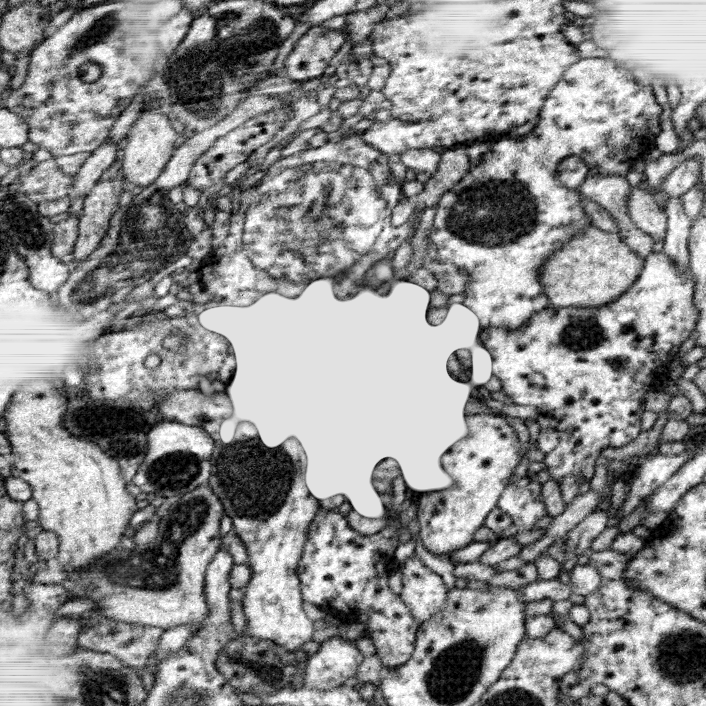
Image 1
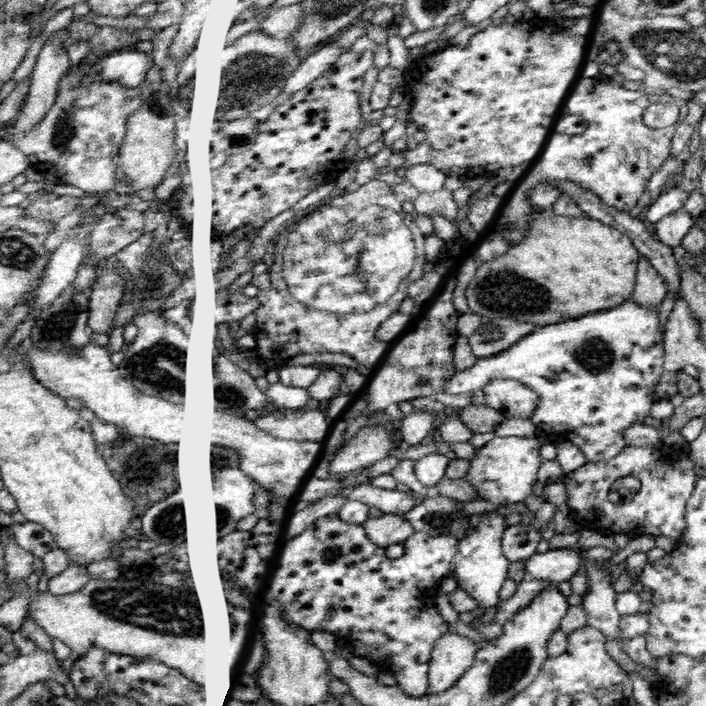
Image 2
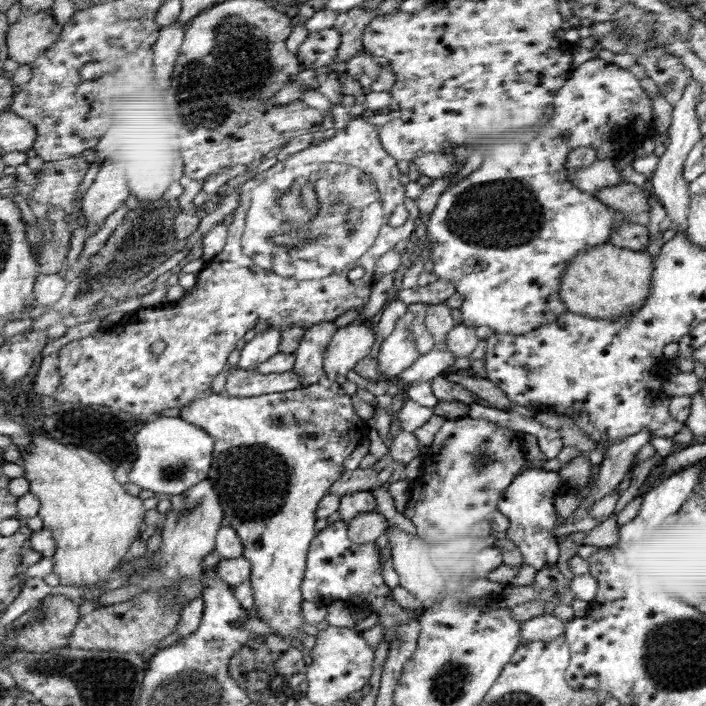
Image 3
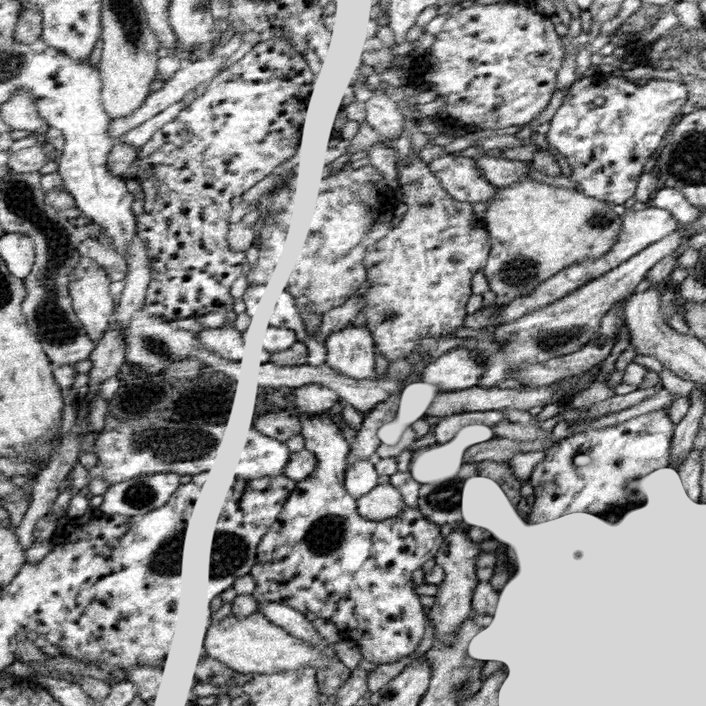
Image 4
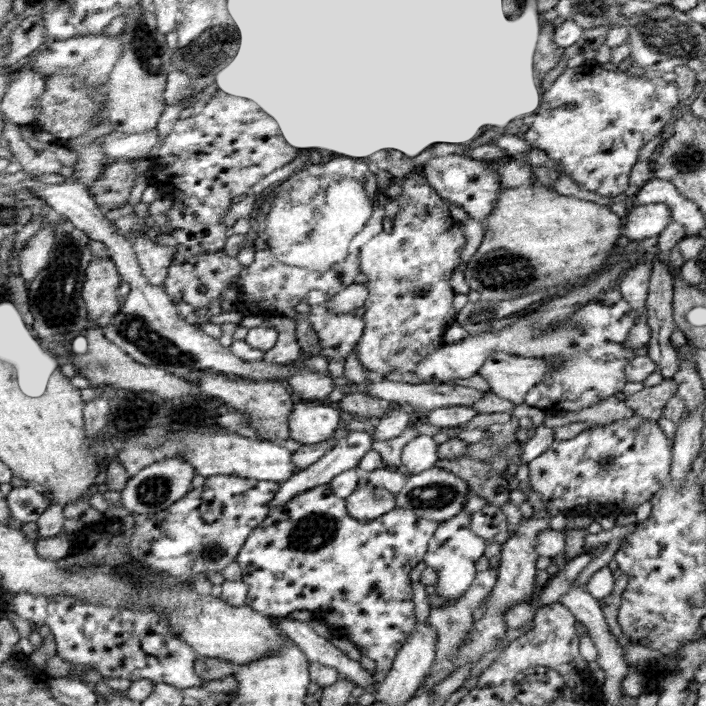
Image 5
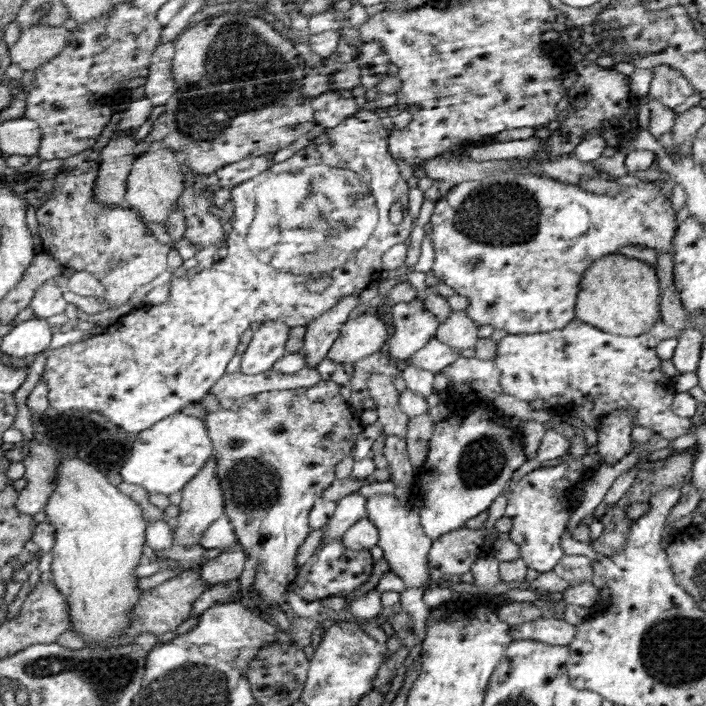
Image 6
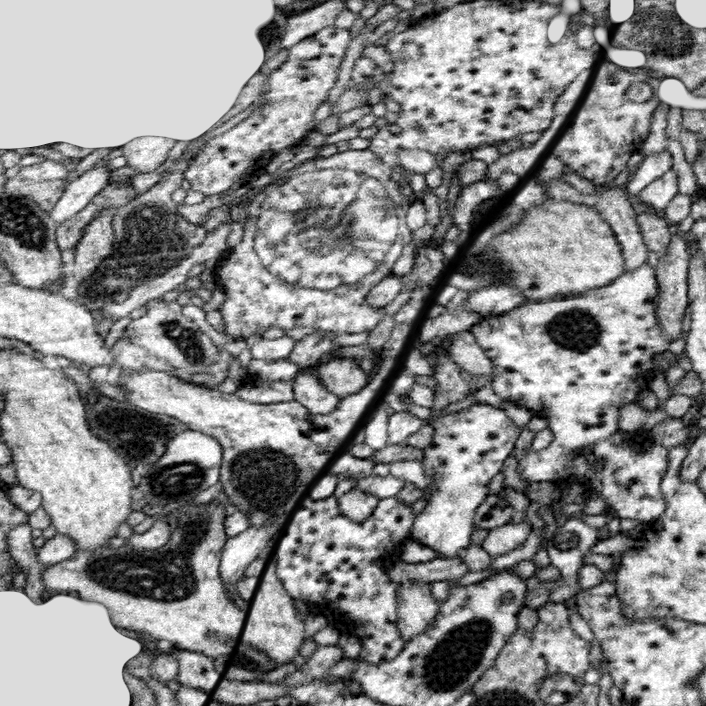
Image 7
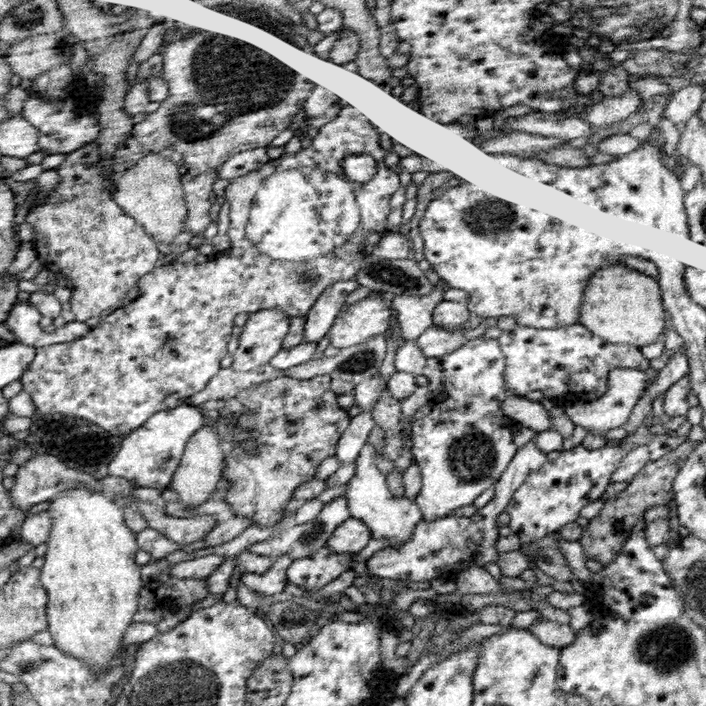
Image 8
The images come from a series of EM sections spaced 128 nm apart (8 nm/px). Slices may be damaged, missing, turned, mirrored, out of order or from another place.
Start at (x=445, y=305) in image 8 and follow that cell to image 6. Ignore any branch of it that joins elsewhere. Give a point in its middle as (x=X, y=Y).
(x=460, y=331)

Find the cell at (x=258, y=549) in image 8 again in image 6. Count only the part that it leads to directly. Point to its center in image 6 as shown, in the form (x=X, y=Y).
(x=348, y=511)

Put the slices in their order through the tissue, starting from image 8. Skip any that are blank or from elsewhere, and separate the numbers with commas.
8, 6, 3, 1, 7, 2, 5, 4

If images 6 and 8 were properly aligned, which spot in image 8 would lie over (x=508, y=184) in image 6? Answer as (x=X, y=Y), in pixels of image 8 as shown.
(x=509, y=160)

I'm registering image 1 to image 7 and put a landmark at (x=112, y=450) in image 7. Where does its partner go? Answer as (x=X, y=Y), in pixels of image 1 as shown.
(x=104, y=445)

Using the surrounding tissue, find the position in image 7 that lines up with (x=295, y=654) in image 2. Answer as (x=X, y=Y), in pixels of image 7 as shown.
(x=273, y=628)

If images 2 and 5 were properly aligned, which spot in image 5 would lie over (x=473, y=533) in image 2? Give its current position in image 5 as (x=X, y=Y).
(x=453, y=509)

